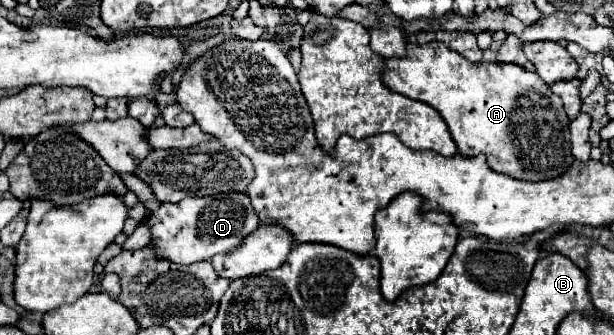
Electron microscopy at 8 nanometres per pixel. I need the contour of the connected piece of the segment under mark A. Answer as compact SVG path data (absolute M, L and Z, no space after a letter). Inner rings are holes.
M436 41L428 45L408 43L408 55L404 59L386 59L384 83L388 89L404 97L432 105L446 121L452 139L458 145L458 153L462 157L476 157L484 153L490 169L498 173L520 181L546 181L560 177L574 161L568 133L570 119L564 113L560 97L550 91L538 73L526 71L524 67L498 61L468 63L468 59L464 59L460 53Z

